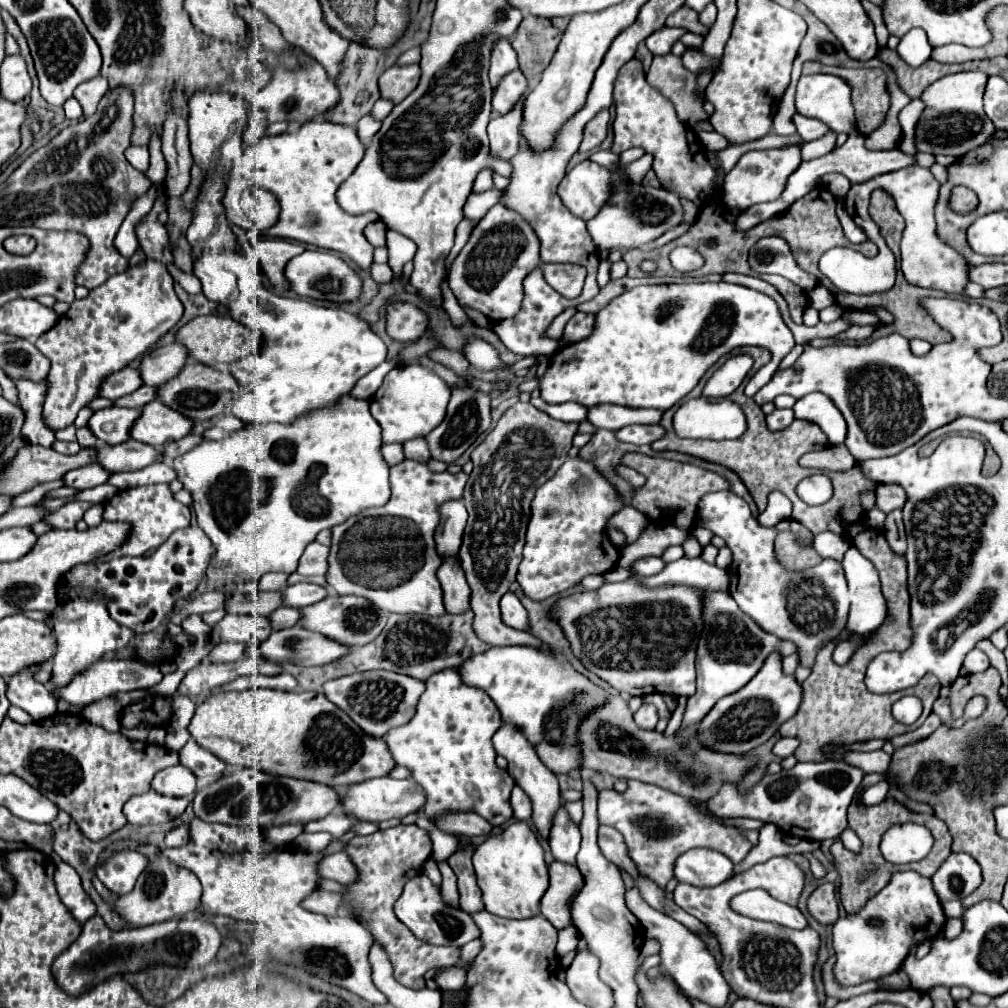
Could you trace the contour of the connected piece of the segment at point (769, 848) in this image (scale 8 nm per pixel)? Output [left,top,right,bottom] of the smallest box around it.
[732,823,816,877]

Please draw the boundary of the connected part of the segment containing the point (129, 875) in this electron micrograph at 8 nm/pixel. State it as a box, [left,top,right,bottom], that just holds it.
[96,851,150,895]

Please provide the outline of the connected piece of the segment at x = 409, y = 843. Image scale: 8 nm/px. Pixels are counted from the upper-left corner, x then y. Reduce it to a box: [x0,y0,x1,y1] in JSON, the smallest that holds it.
[342,825,458,989]

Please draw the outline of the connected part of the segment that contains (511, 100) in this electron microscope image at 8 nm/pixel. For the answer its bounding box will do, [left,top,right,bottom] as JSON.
[492,69,526,113]

